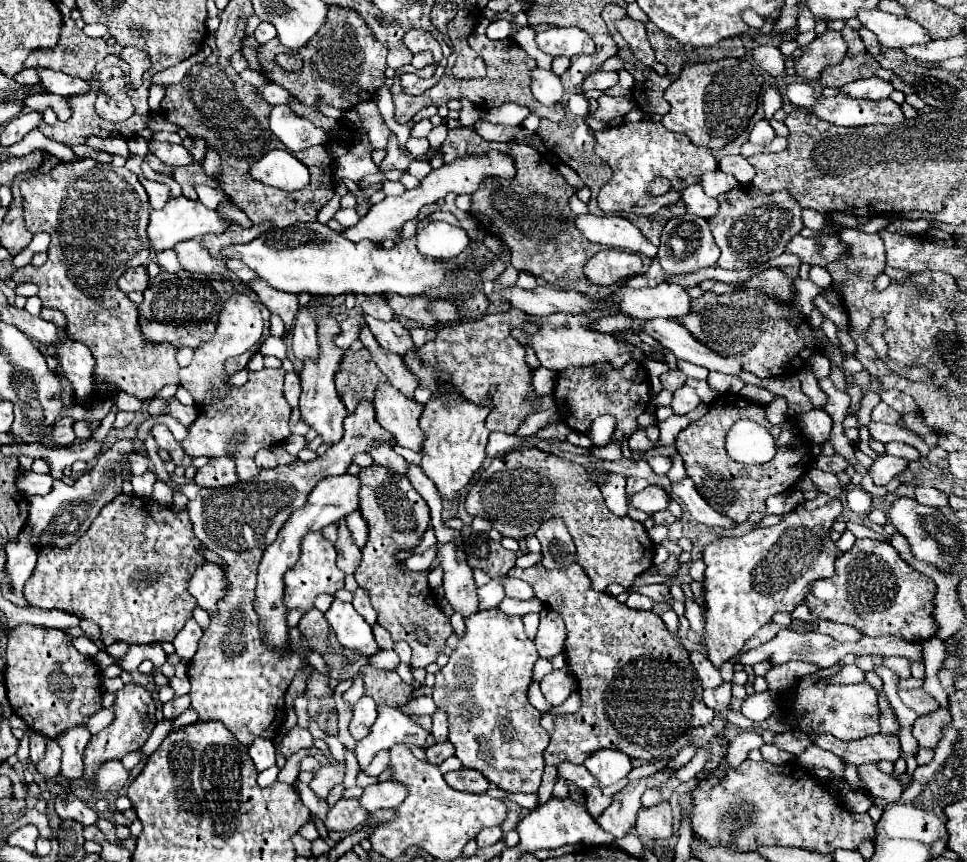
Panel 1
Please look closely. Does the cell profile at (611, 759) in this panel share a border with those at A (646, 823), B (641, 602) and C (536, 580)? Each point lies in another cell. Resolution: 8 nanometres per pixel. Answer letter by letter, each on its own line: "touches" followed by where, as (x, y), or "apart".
A: apart
B: apart
C: touches (607, 748)

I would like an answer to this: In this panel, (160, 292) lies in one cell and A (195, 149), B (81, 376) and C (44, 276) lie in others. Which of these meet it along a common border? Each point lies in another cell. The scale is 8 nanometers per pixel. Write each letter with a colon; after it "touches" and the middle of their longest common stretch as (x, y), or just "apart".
A: apart
B: apart
C: touches (145, 338)

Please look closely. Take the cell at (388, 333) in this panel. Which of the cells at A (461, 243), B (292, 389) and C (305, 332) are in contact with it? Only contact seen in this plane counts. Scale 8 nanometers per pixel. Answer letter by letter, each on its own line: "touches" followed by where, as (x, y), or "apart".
A: apart
B: apart
C: apart

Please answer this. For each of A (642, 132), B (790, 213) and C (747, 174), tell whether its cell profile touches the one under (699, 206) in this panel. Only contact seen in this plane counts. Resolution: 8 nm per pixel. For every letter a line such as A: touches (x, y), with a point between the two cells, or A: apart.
A: touches (686, 188)
B: touches (716, 211)
C: apart

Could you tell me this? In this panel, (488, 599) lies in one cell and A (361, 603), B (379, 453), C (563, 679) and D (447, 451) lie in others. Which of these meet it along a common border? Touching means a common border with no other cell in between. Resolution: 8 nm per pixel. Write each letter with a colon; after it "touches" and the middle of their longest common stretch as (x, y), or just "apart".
A: apart
B: apart
C: apart
D: apart

